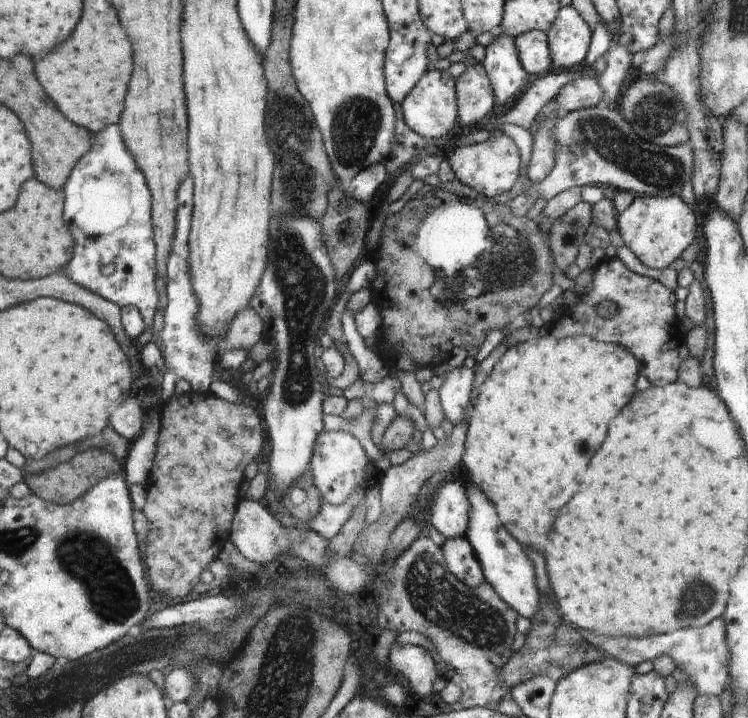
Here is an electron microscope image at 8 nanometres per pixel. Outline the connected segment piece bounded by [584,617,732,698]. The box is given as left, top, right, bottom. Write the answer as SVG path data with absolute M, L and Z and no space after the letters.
M718 617L715 621L709 622L706 626L688 627L675 630L671 633L652 635L647 637L634 638L634 636L598 636L594 632L584 632L588 636L588 642L592 646L604 650L612 658L635 668L646 660L654 661L659 656L668 656L676 666L680 666L687 678L692 680L696 686L696 692L702 696L716 696L720 698L730 681L730 648L726 644L726 622L724 618Z

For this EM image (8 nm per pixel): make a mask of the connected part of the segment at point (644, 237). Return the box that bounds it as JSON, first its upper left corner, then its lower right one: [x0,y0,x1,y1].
[617,196,696,268]

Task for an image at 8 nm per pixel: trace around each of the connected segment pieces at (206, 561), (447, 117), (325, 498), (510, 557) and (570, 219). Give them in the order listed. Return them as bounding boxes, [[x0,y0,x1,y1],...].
[[141,390,264,598],[401,69,459,140],[309,429,371,507],[466,484,540,618],[548,201,592,273]]

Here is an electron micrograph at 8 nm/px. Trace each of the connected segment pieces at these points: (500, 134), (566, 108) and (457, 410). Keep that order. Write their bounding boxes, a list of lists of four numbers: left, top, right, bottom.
[[445,129,520,197],[554,76,603,115],[439,363,478,425]]

